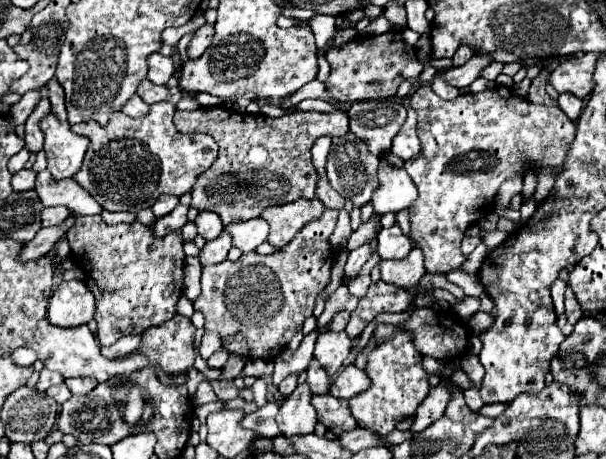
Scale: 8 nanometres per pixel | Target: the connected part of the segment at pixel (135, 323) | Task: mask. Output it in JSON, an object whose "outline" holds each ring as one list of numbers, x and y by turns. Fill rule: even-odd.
{"outline":[[74,215,74,225,68,229,66,239,74,261,102,289,102,299,94,315,98,323,98,341,102,345,112,345,124,335,162,325,176,315,176,303,182,297,178,279,182,277,186,259,180,231,156,237,150,225,138,221,108,225,102,217]]}

